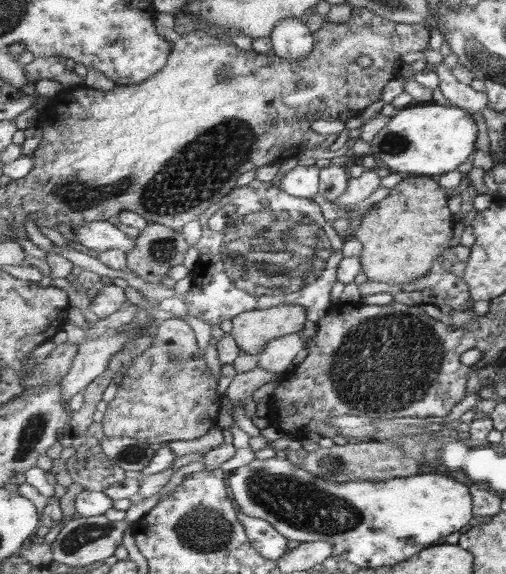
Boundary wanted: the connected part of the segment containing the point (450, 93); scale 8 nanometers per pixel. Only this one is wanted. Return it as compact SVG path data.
M444 63L427 64L428 70L436 73L439 78L439 87L445 99L454 107L462 108L470 114L483 111L489 113L489 98L485 92L476 92L472 86L464 85L454 77Z

